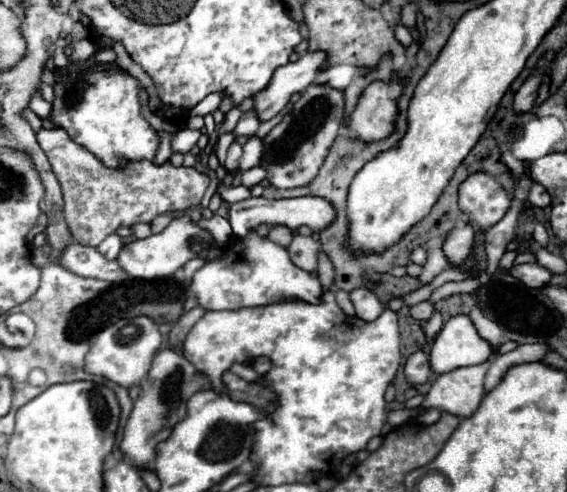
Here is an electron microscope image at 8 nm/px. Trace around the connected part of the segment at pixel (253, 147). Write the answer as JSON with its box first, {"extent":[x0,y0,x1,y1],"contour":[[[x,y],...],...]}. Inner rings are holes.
{"extent":[240,137,262,171],"contour":[[[250,137],[248,143],[244,145],[244,155],[242,155],[242,161],[240,161],[242,171],[260,165],[260,143],[262,143],[262,139]]]}

